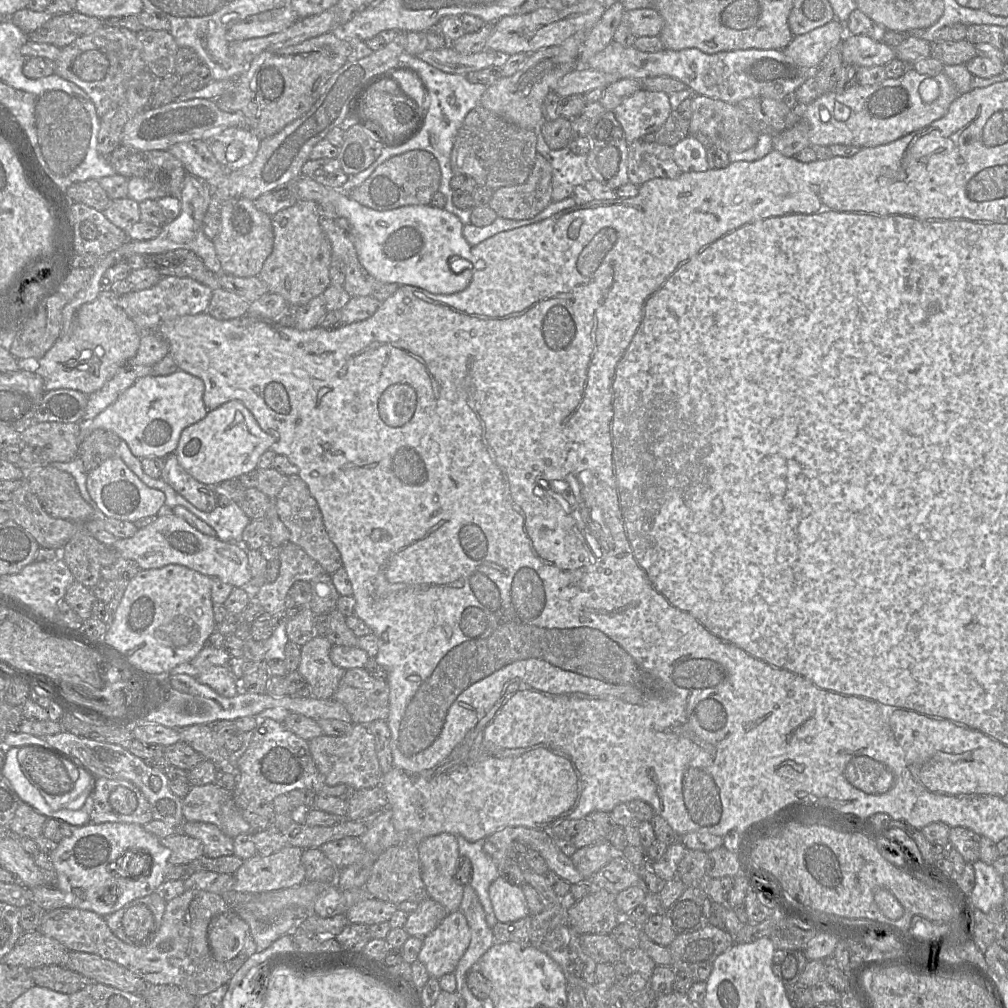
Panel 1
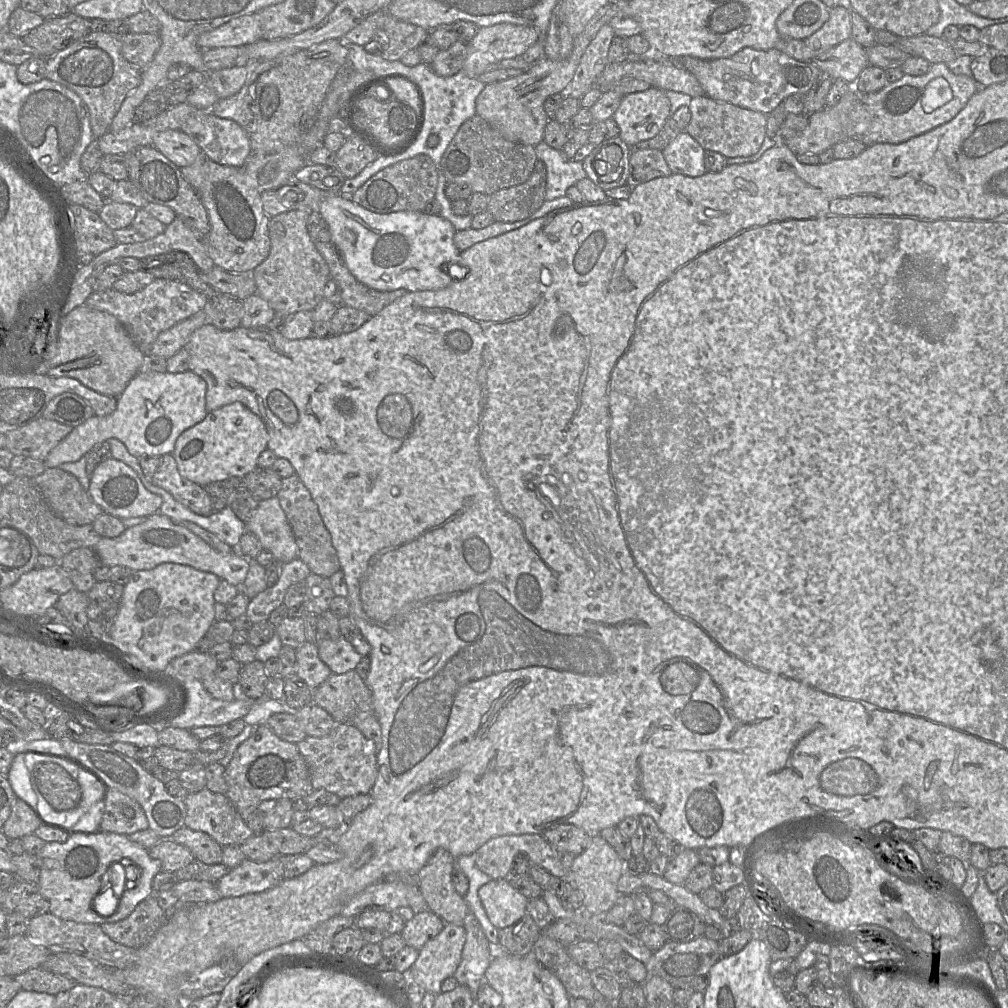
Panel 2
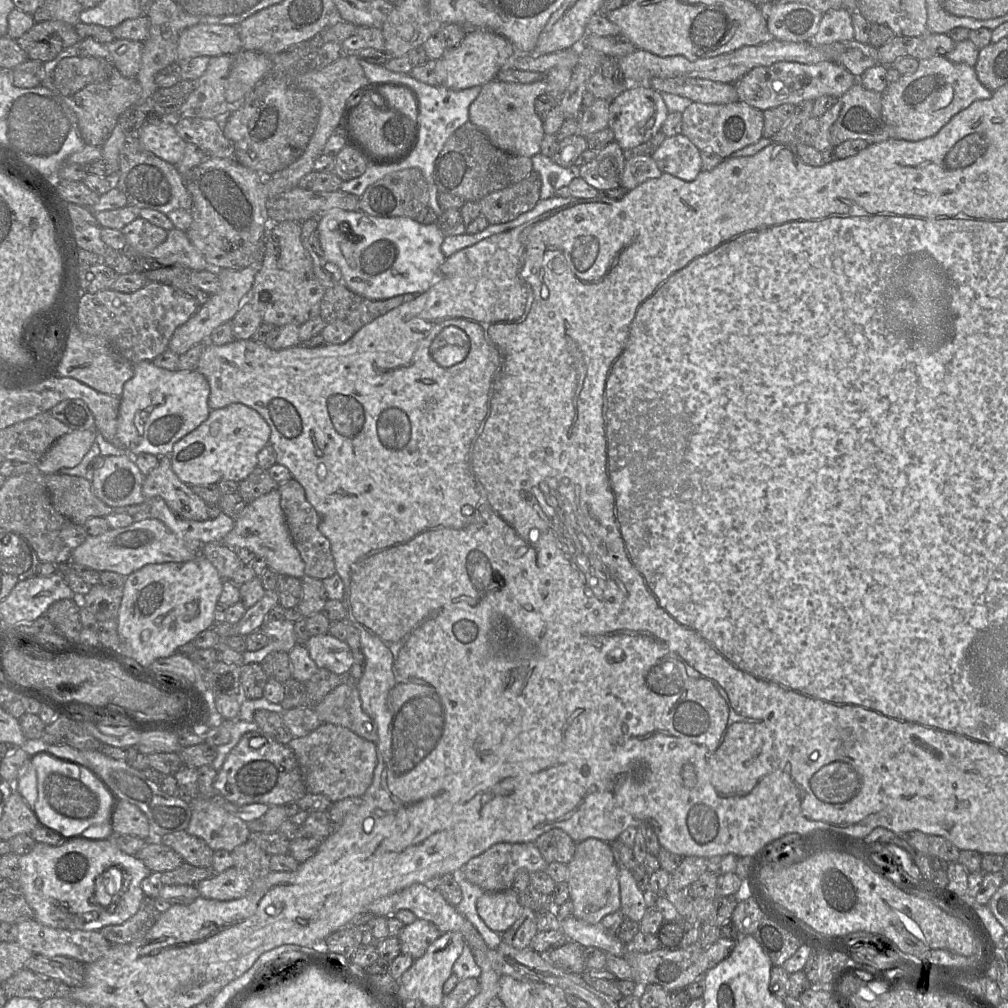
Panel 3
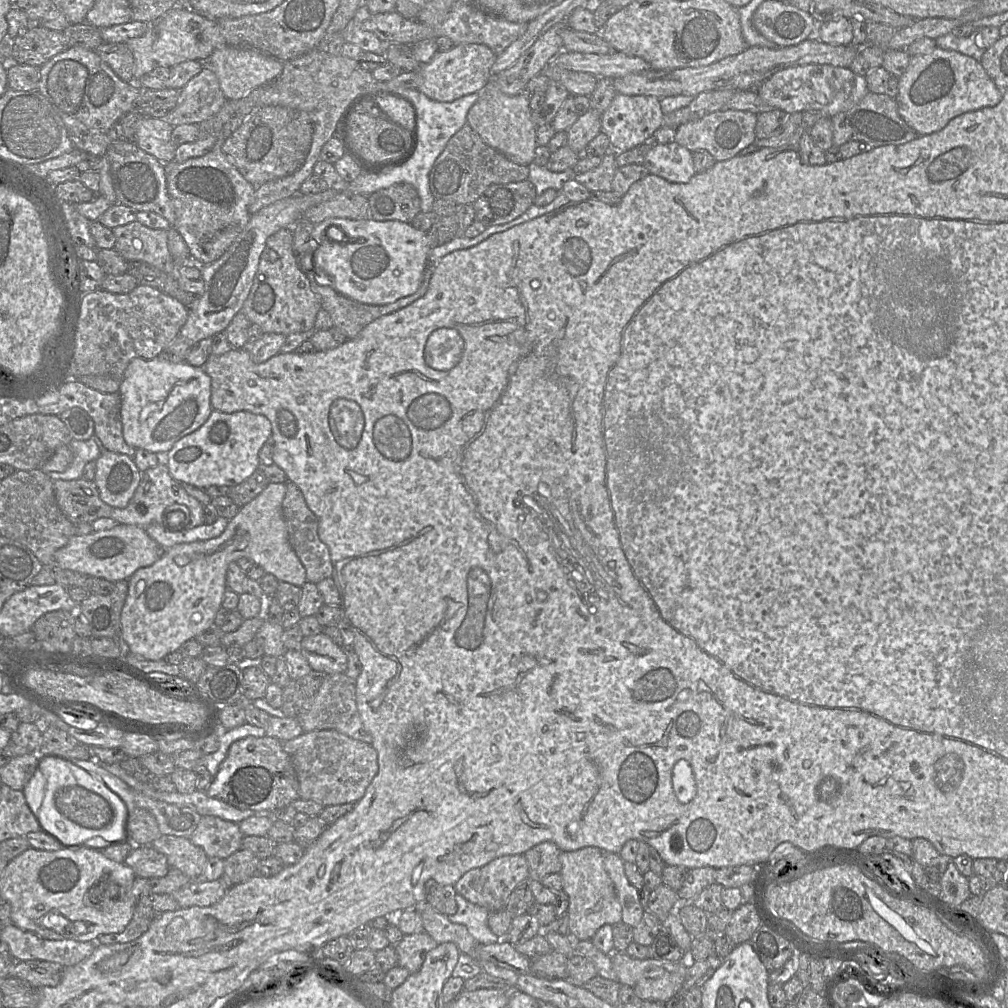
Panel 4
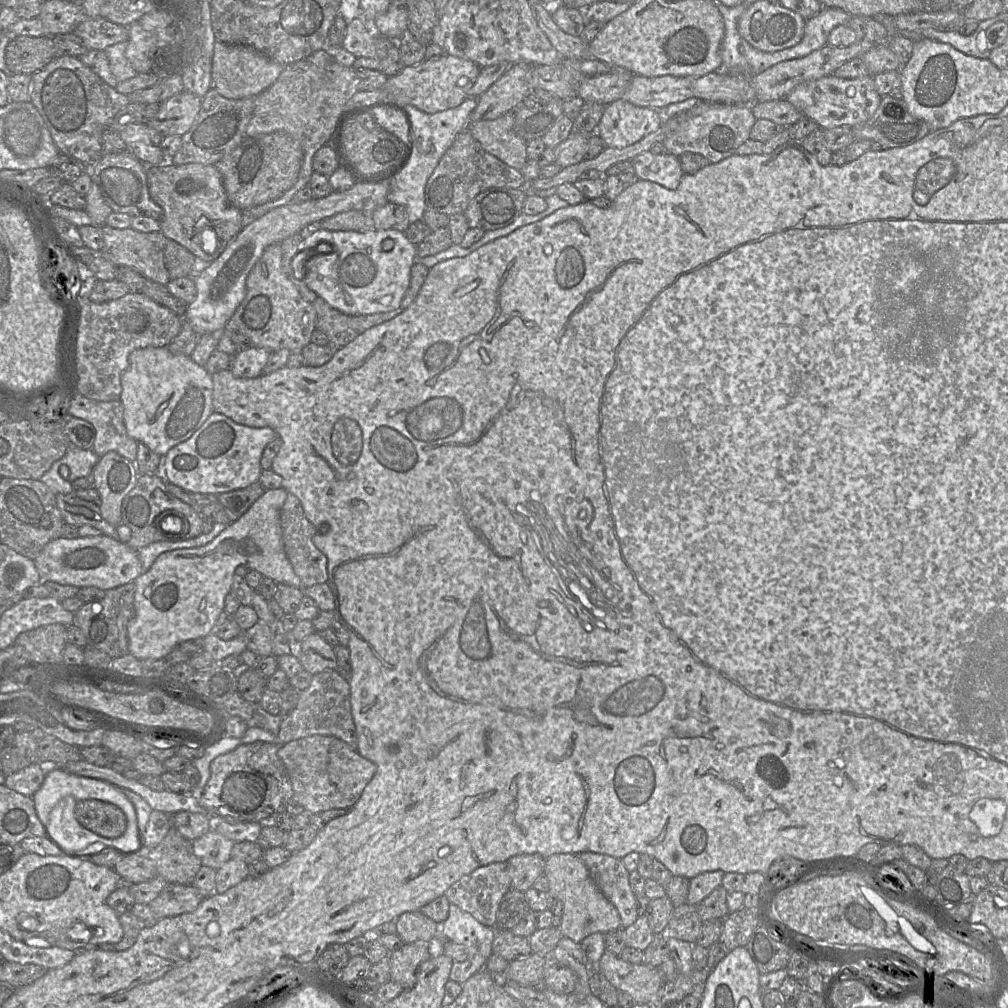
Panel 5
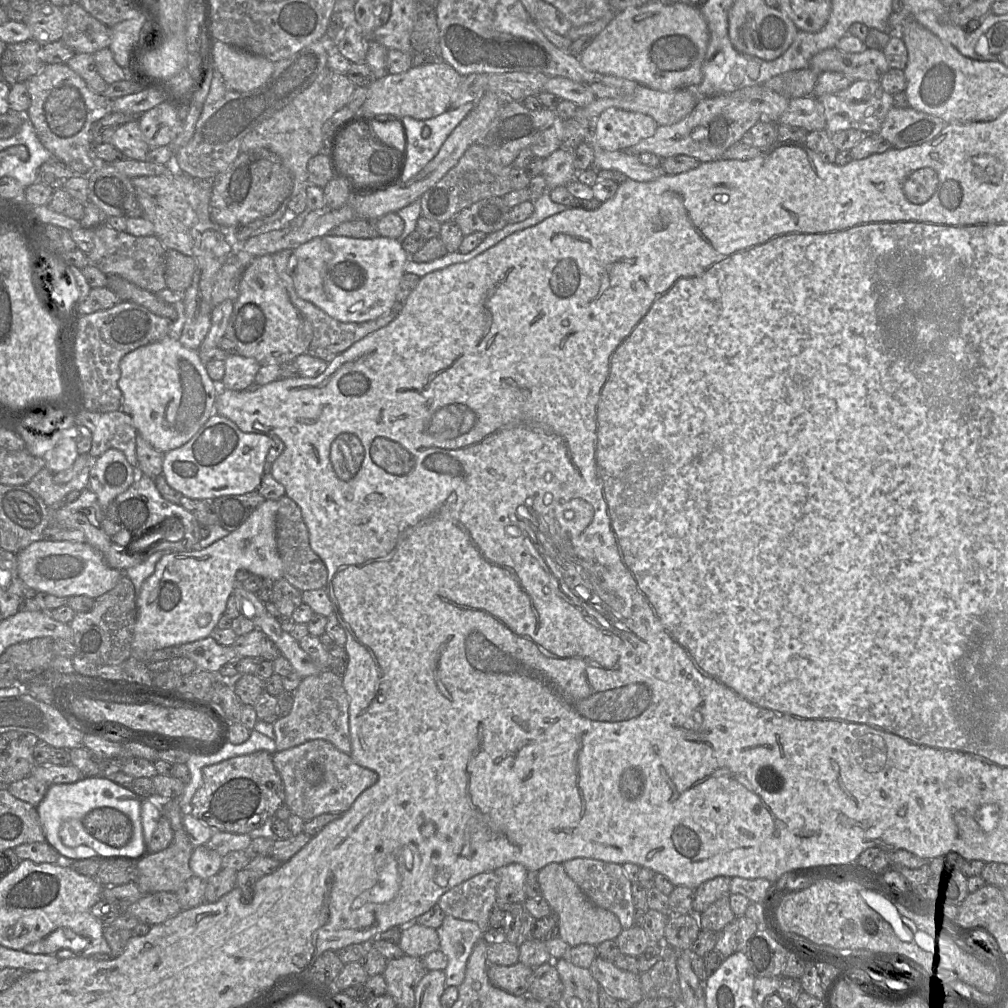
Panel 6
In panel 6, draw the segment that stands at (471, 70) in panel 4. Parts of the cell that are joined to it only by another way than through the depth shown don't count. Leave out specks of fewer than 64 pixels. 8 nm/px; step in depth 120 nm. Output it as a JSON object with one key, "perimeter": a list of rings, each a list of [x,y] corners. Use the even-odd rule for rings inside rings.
{"perimeter":[[[439,59],[433,63],[411,67],[399,74],[387,74],[386,76],[373,80],[367,86],[367,97],[355,117],[374,121],[377,116],[390,116],[401,119],[409,116],[417,120],[425,120],[436,117],[450,108],[451,98],[457,90],[462,76],[448,63]]]}

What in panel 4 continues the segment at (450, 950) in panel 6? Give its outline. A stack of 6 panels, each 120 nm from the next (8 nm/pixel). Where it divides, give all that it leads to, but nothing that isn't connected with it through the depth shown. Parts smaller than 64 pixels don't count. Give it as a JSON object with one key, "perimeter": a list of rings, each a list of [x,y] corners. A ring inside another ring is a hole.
{"perimeter":[[[456,894],[457,912],[450,916],[453,923],[464,925],[479,944],[489,945],[503,939],[495,935],[488,926],[489,911]]]}

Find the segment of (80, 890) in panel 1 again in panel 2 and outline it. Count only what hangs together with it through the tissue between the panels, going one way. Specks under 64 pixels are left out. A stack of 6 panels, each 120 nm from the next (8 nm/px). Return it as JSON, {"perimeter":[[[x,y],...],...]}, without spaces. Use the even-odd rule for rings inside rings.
{"perimeter":[[[100,830],[94,833],[71,833],[62,843],[46,842],[36,854],[40,868],[37,885],[40,894],[49,902],[49,912],[63,920],[98,925],[127,918],[140,902],[153,894],[152,880],[162,871],[161,862],[153,859],[148,850],[130,841],[126,835]],[[126,861],[140,868],[139,878],[125,888],[119,900],[116,898],[113,907],[109,907],[109,901],[101,906],[104,875],[108,867],[115,862],[128,865]]]}

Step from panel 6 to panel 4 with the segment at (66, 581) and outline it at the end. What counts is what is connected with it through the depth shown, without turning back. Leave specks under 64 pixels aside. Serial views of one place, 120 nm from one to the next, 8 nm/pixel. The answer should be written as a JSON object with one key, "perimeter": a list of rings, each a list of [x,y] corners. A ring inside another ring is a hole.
{"perimeter":[[[119,524],[113,529],[74,535],[54,555],[54,568],[67,569],[111,582],[128,580],[138,569],[151,566],[163,555],[165,548],[152,539],[146,528]]]}

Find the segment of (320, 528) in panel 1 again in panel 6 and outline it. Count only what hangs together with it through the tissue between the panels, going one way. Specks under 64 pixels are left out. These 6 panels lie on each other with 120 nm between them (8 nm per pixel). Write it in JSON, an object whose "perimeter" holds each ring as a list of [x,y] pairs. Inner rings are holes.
{"perimeter":[[[286,494],[279,500],[276,515],[277,550],[283,563],[283,578],[301,592],[325,588],[327,568],[323,560],[312,550],[308,528],[302,517],[300,507]]]}

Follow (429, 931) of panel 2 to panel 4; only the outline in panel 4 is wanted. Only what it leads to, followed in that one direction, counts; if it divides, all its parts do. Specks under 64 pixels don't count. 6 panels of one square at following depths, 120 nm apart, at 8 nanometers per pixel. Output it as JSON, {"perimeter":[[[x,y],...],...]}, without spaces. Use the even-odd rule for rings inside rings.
{"perimeter":[[[425,931],[417,934],[404,935],[395,946],[398,965],[406,968],[410,974],[420,970],[426,955],[439,944]]]}

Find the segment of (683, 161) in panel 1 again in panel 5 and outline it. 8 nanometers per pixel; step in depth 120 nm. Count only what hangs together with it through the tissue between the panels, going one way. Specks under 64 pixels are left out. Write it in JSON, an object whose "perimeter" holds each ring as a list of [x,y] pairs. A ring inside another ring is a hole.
{"perimeter":[[[648,150],[630,161],[639,179],[658,183],[667,189],[678,188],[684,175],[679,158],[668,152],[654,154]]]}

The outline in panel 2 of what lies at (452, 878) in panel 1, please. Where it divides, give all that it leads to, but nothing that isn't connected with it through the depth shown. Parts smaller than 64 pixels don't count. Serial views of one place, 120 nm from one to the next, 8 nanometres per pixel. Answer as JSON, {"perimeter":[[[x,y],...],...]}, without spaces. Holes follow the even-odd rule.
{"perimeter":[[[443,848],[437,849],[417,874],[417,884],[428,909],[446,924],[463,926],[469,907],[457,893],[452,881],[456,858]]]}

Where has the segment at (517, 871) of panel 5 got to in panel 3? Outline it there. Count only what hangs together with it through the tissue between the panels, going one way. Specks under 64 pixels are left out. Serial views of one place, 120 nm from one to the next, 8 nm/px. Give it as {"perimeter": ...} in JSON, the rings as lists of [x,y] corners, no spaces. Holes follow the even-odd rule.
{"perimeter":[[[553,828],[540,835],[534,842],[548,864],[568,864],[574,856],[576,842],[562,829]]]}

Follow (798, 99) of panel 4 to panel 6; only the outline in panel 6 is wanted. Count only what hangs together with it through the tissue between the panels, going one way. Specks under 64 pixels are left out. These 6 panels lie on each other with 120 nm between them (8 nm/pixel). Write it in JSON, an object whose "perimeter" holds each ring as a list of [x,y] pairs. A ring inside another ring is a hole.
{"perimeter":[[[853,81],[843,90],[816,98],[824,109],[825,129],[831,134],[846,129],[857,129],[866,134],[878,133],[886,114],[893,107],[893,96],[881,87],[879,81]]]}

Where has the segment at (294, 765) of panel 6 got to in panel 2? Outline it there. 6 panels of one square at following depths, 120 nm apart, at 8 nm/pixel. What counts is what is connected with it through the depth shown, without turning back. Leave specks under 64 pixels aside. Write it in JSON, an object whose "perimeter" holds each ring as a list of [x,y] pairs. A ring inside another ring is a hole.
{"perimeter":[[[336,723],[328,735],[307,736],[296,744],[307,763],[314,790],[324,789],[341,799],[371,792],[378,774],[377,748],[353,724]]]}

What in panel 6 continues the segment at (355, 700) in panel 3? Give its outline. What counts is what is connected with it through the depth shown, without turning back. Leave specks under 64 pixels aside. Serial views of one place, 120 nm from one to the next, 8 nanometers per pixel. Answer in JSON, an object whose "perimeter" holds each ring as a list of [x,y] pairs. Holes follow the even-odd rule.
{"perimeter":[[[325,669],[317,675],[302,679],[295,689],[295,701],[290,713],[273,723],[277,751],[303,744],[309,740],[323,739],[340,751],[351,753],[349,731],[349,698],[342,677]]]}

